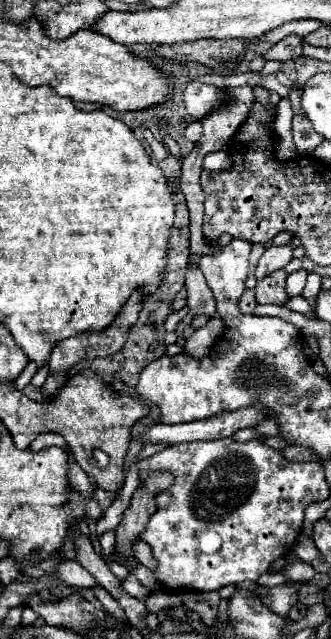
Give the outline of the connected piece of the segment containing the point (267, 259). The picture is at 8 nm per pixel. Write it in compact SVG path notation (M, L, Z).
M290 244L284 246L268 246L262 254L258 266L256 266L256 278L266 276L268 272L274 272L278 268L284 268L294 256L294 248Z

